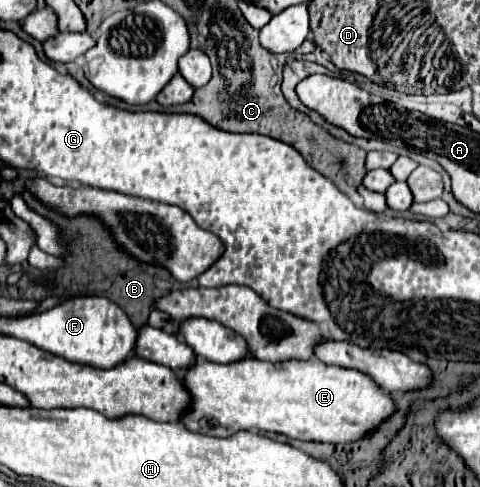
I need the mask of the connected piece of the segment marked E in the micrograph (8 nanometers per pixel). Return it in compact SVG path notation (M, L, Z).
M246 358L234 364L214 364L204 360L184 370L182 380L192 394L192 408L182 418L182 424L192 432L218 438L232 436L234 432L240 430L258 430L258 432L284 434L294 440L348 444L374 434L380 428L380 424L386 422L396 412L392 396L382 392L380 386L368 374L330 366L316 358L306 362L288 360L286 364L270 364L256 358Z

